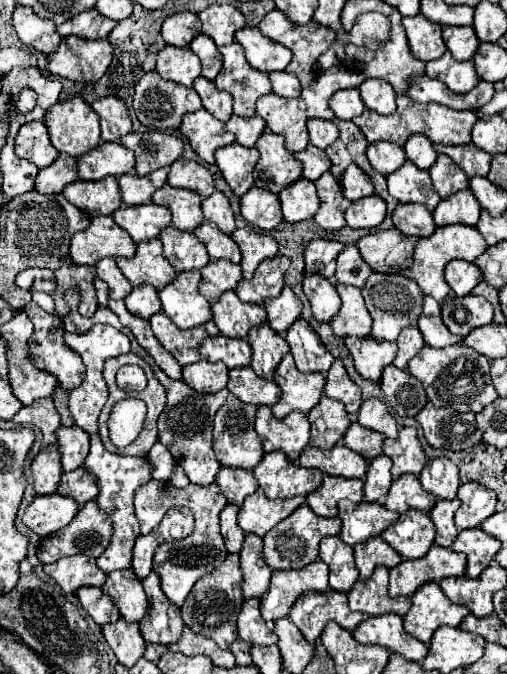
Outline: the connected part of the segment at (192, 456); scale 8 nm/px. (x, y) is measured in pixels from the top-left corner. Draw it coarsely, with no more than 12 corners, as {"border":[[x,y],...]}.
{"border":[[143,357],[167,393],[159,441],[195,485],[221,469],[211,421],[229,395],[197,393]]}

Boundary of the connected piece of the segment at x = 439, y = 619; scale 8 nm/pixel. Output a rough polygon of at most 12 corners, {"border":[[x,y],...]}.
{"border":[[421,585],[403,617],[407,633],[431,641],[441,625],[459,627],[469,609]]}

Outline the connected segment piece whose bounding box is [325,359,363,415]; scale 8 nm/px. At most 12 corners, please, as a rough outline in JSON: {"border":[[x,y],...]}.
{"border":[[341,359],[327,371],[325,395],[355,415],[361,389],[349,379]]}

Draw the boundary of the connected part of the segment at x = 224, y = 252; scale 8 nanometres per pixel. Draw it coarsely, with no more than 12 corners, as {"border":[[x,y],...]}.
{"border":[[205,221],[193,233],[211,261],[241,261],[241,251],[215,223]]}

